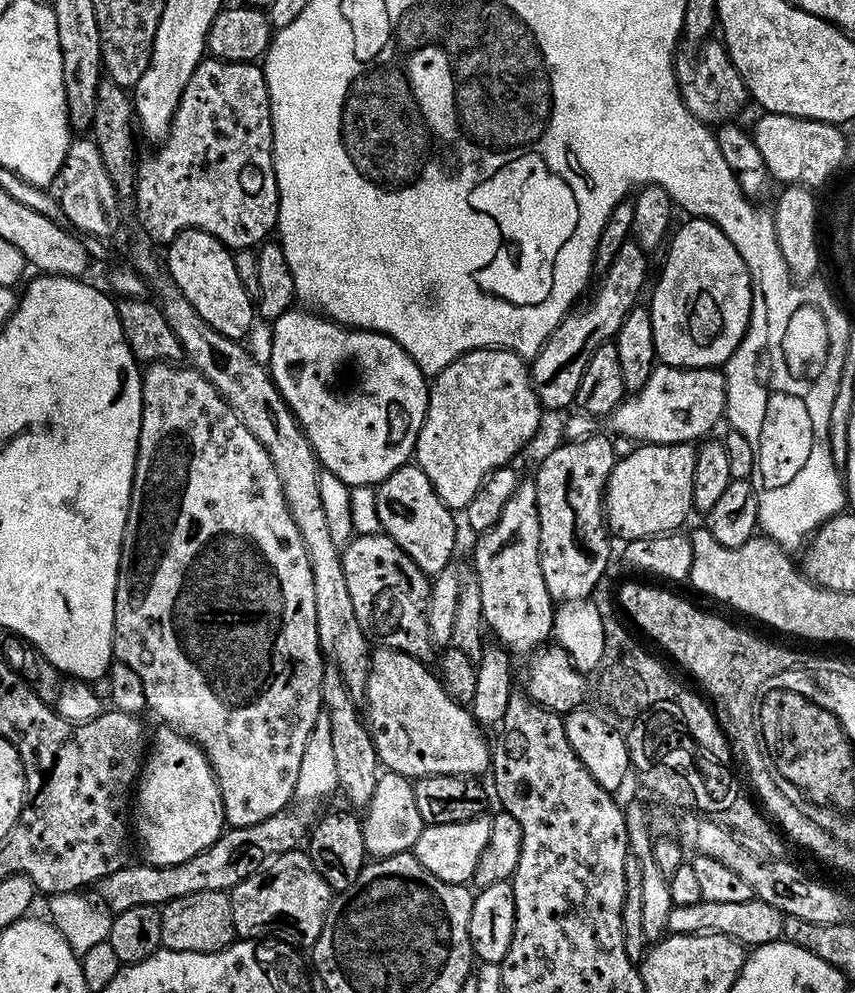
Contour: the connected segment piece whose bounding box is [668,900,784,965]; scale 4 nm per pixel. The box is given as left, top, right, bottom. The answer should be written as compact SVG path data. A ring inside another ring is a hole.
M759 900L746 903L728 904L707 904L699 903L685 908L673 907L670 918L668 919L668 932L675 934L679 940L728 940L736 952L740 952L740 962L745 964L748 957L748 950L754 950L762 945L777 943L783 933L783 917L781 912L773 905L765 904Z

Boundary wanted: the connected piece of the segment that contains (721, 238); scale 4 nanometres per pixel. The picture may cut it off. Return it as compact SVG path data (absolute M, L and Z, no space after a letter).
M703 218L687 222L671 237L668 257L648 302L653 353L661 365L671 368L719 369L732 359L748 332L754 276L722 228Z

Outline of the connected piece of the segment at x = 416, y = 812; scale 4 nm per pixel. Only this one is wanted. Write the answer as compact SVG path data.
M399 771L383 773L378 786L372 791L366 809L364 826L364 851L373 861L388 860L403 852L412 852L418 838L425 830L425 813L418 806L417 789L412 789L413 781L401 776Z

